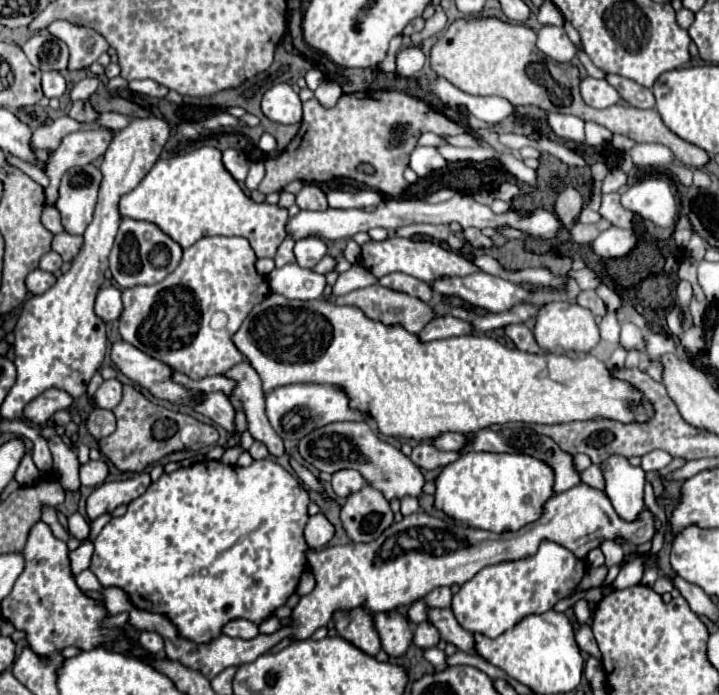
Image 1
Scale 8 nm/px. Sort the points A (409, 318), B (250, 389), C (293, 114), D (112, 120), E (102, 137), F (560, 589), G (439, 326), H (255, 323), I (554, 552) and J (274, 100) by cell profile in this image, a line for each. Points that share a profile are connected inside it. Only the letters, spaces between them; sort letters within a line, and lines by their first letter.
A
B
C J
D
E
F I
G
H

